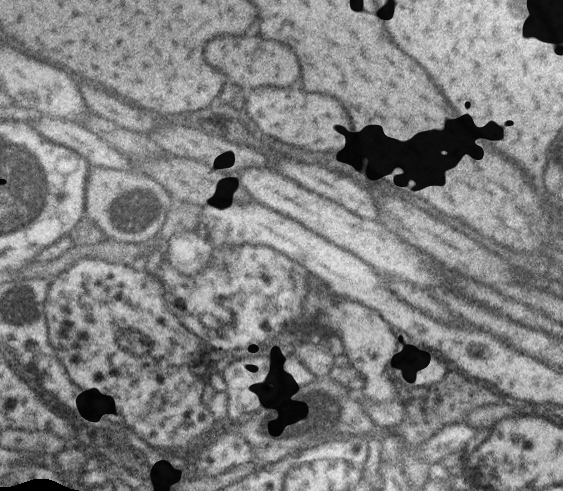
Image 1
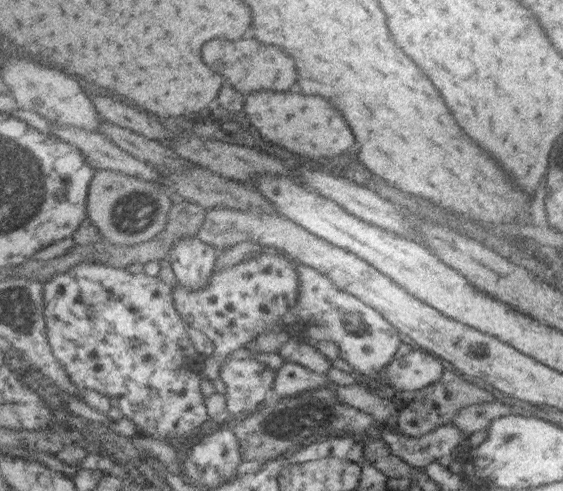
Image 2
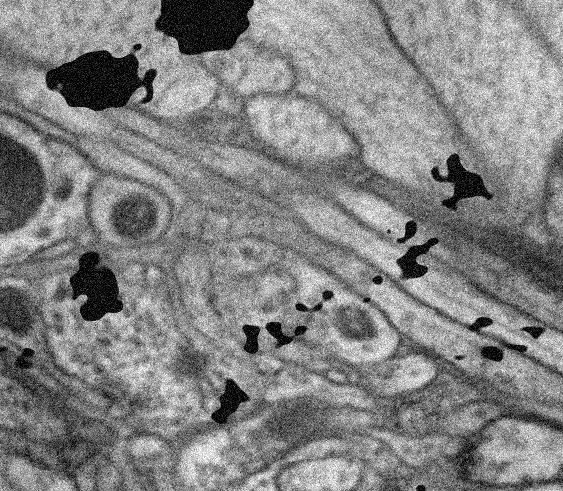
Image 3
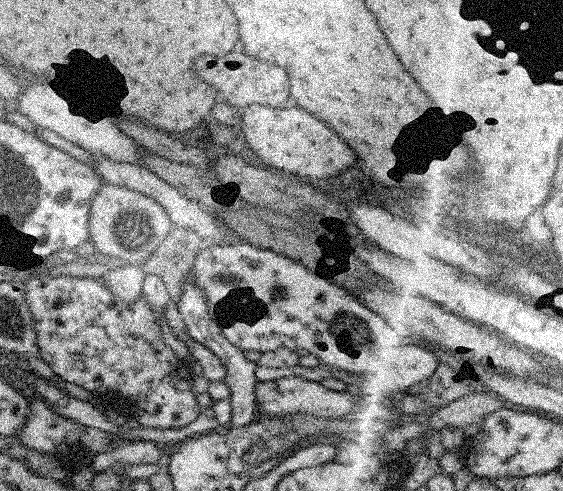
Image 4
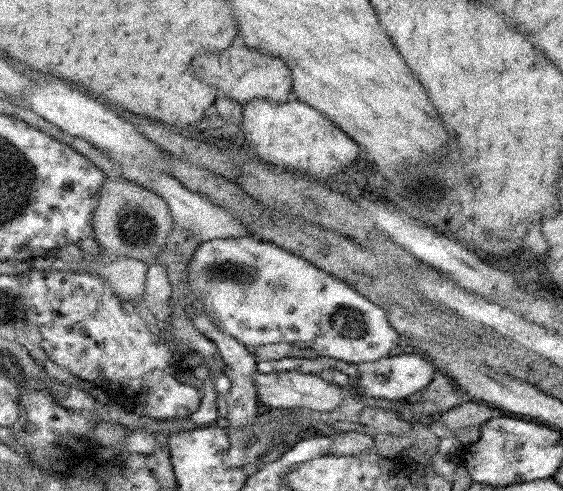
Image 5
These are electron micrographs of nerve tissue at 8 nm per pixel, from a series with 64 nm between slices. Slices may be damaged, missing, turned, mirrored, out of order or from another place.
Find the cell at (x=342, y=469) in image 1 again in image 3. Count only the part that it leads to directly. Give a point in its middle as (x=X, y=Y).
(x=313, y=481)

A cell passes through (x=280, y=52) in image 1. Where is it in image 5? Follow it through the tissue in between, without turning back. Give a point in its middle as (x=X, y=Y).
(x=243, y=75)

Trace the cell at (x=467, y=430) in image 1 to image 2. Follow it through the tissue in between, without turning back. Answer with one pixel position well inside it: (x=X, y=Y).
(x=440, y=443)

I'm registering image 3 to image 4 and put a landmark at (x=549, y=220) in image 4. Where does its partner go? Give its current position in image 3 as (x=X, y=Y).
(x=547, y=228)

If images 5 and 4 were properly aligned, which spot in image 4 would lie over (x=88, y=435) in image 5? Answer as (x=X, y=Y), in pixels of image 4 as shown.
(x=86, y=443)

